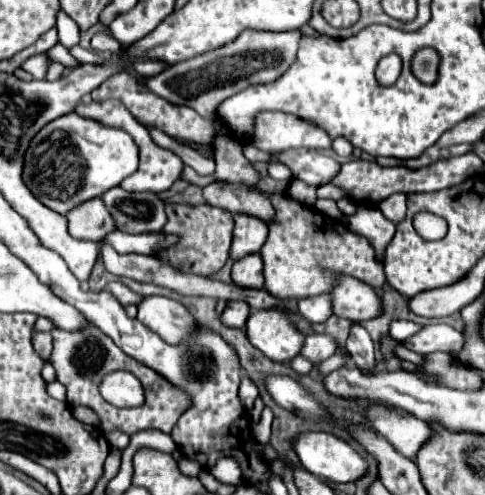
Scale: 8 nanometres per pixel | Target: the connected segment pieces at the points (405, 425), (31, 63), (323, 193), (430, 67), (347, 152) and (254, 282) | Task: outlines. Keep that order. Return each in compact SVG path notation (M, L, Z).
M372 405L366 417L370 425L408 459L414 459L422 443L426 443L432 435L426 421L420 421L404 411L392 411L382 405Z
M42 53L42 55L30 57L30 59L22 65L22 69L26 69L28 73L32 73L34 79L44 79L44 77L46 77L46 71L48 71L48 65L50 65L50 57Z
M324 185L324 187L318 189L318 197L320 199L334 199L334 201L338 201L338 199L344 199L344 197L350 197L350 195L344 189L336 187L336 185Z
M433 48L420 49L412 58L411 68L417 79L422 83L434 83L438 77L440 56Z
M338 137L338 139L334 139L332 141L332 147L334 147L334 151L342 157L342 159L348 159L350 155L352 155L352 145L350 145L350 141L346 141L344 137Z
M250 253L244 259L238 259L232 265L232 281L242 287L264 287L260 253Z

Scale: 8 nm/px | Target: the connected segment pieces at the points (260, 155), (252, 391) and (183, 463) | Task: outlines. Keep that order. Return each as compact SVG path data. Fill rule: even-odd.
M245 145L243 149L244 156L251 162L265 162L273 159L269 153L263 152L252 145Z
M243 377L239 386L239 398L247 410L254 407L255 400L259 395L257 385L248 377Z
M182 457L177 463L180 472L188 477L196 477L200 473L200 465L196 461L190 461L190 459Z

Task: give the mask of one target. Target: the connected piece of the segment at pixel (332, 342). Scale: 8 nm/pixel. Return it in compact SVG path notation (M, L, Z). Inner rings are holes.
M314 333L314 335L306 337L304 347L302 347L302 355L308 357L312 363L318 363L318 361L332 357L336 353L336 349L338 349L338 341L332 335Z

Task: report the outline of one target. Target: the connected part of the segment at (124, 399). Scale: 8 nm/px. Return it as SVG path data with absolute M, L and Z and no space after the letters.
M128 371L106 375L100 385L100 393L114 407L140 407L144 401L140 381Z

